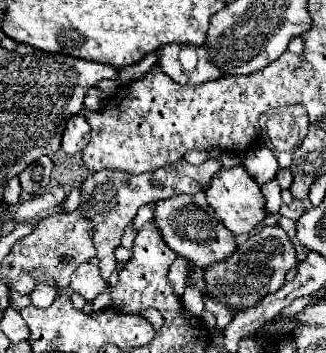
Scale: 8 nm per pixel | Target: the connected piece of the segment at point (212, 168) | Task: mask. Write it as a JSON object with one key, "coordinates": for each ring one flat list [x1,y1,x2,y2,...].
{"coordinates":[[178,160,170,166,164,166,162,170,156,172,146,172,146,174,122,174,118,170,102,170,98,174,92,174,90,178,84,180,84,204,82,208,88,212,86,218,94,222,94,246,96,246,96,256,100,258,98,268,102,270,102,278,108,278,116,266,114,250,120,246,120,238,124,234,124,228,132,222,136,216,138,208,162,198,170,198,174,194,196,194,202,192,208,184,210,178,220,170,218,160,206,160,200,166,192,166,186,160]]}

